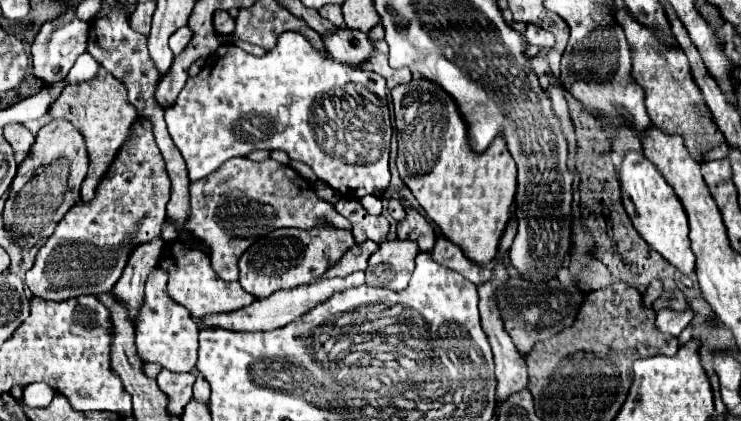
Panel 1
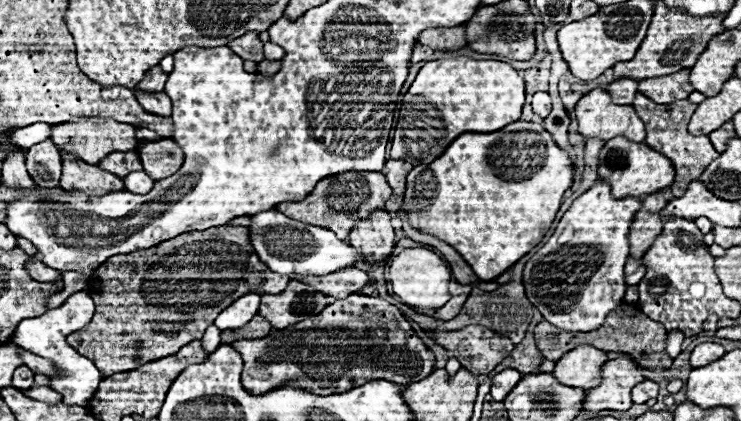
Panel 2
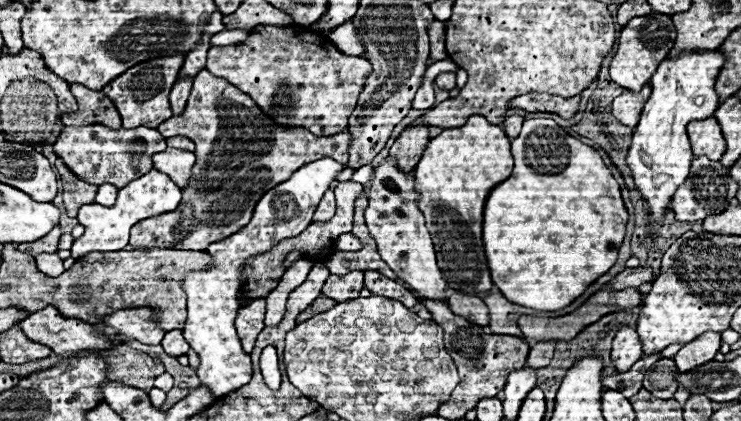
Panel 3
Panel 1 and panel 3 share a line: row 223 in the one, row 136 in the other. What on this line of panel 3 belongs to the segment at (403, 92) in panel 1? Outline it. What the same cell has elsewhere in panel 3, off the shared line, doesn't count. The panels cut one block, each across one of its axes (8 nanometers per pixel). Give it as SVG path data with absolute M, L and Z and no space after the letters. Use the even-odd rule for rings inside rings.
M474 114L464 126L444 128L426 144L420 162L414 168L418 208L432 234L438 266L448 288L476 294L494 288L484 246L482 246L482 210L488 192L506 180L512 172L510 140L504 130Z

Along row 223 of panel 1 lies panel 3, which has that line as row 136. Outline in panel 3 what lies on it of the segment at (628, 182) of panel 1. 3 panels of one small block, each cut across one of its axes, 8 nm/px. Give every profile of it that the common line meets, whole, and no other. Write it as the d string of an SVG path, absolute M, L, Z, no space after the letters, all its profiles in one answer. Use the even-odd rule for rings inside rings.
M718 50L708 52L688 52L676 60L662 60L656 74L652 76L652 96L648 98L640 122L632 134L632 146L626 156L626 164L632 170L636 190L648 202L650 210L650 238L658 236L664 214L678 186L690 174L690 162L694 158L686 134L686 124L690 120L704 120L714 114L720 100L714 92L716 74L724 58Z

